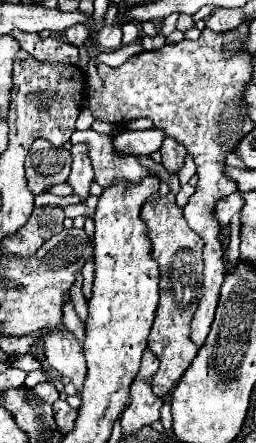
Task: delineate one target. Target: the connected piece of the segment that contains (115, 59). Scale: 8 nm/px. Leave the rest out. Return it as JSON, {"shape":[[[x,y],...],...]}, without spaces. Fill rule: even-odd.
{"shape":[[[135,42],[124,45],[114,51],[101,52],[96,59],[96,64],[103,63],[111,67],[117,67],[122,65],[131,56],[140,52],[143,52],[143,48],[139,42]]]}

